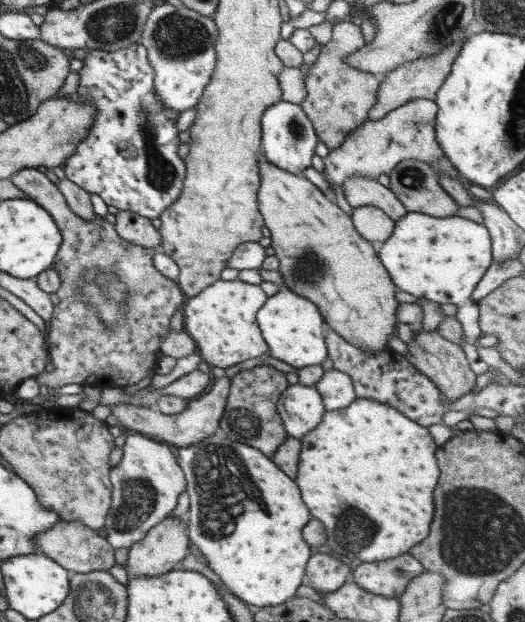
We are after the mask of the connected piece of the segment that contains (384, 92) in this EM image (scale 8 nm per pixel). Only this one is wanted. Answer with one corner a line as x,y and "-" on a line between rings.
462,38
460,42
454,42
438,50
435,54
430,54
427,58
418,58
417,60
400,64
400,66
394,68
391,73
381,76
380,84
375,94
375,105
373,105
369,113
367,113
365,122
369,122
369,120
379,120
383,118
387,112
411,101
411,99
423,98
434,101
435,93
437,93
437,90
441,87
443,81
445,81
445,77
449,75
451,63
453,62
454,56
458,54
464,40
465,38

